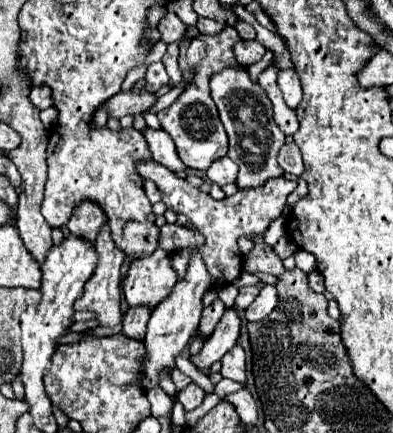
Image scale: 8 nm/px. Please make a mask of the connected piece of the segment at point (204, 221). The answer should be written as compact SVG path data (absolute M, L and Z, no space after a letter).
M139 162L137 170L143 178L149 178L157 184L157 188L161 190L163 202L167 204L169 210L173 210L177 214L185 214L189 218L189 222L195 226L195 230L205 236L205 244L197 246L197 252L201 254L201 258L213 278L213 288L227 286L239 278L241 266L243 266L243 254L237 246L237 240L241 236L247 236L249 240L253 240L255 236L265 236L271 222L281 216L281 210L287 202L287 194L297 188L295 180L287 180L281 176L281 178L271 178L269 182L265 182L257 188L239 190L237 194L227 196L217 202L209 194L203 194L199 188L189 186L185 180L177 178L171 170L167 170L165 166L161 166L157 162Z

